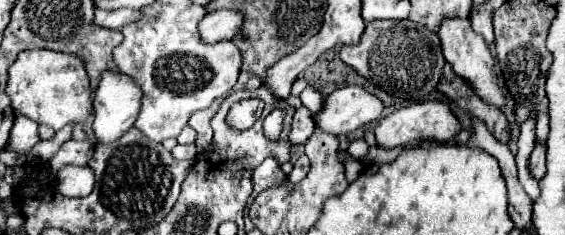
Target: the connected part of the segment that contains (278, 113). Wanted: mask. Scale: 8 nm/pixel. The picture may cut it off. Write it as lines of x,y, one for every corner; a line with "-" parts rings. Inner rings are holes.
274,109
270,115
266,115
266,119
264,119
264,135
266,135
266,139
270,139
270,141
280,139
284,117
286,117
284,109

